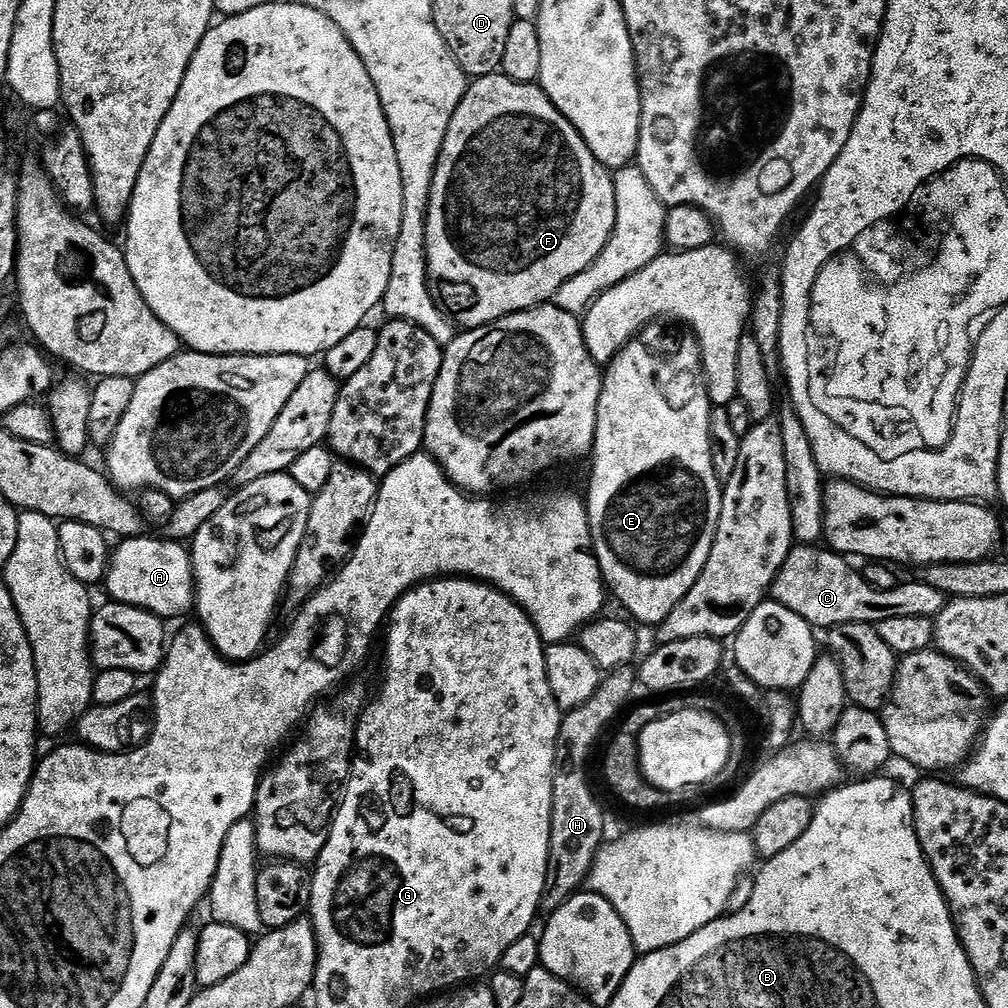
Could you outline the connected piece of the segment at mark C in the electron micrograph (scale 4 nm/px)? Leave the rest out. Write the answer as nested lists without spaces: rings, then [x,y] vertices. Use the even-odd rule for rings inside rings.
[[[797,543],[772,583],[770,593],[771,599],[786,606],[786,610],[794,610],[813,629],[831,630],[843,624],[875,626],[886,618],[934,618],[944,609],[945,593],[926,586],[923,579],[916,578],[909,584],[898,582],[890,590],[882,590],[866,582],[863,571],[855,572],[841,553],[820,547],[815,543]]]

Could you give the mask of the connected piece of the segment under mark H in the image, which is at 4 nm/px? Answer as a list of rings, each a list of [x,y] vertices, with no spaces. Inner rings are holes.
[[[631,667],[609,671],[601,679],[594,698],[590,698],[590,702],[586,702],[581,708],[569,711],[561,719],[556,743],[556,776],[552,779],[550,858],[544,896],[540,900],[541,913],[556,912],[587,885],[596,853],[605,843],[604,808],[596,801],[596,796],[588,785],[588,759],[591,758],[600,735],[607,730],[608,723],[625,711],[624,703],[631,698],[635,688],[638,688],[638,676]]]

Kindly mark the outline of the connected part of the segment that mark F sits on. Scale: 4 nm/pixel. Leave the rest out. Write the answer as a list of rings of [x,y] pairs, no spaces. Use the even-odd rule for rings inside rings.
[[[493,74],[491,76],[478,76],[469,83],[466,94],[462,98],[462,102],[458,106],[458,110],[454,110],[454,118],[450,120],[450,130],[446,132],[446,142],[440,151],[440,157],[436,163],[436,173],[434,174],[434,182],[432,183],[432,194],[430,206],[428,207],[428,218],[426,220],[426,254],[428,255],[428,275],[433,281],[441,280],[444,284],[453,284],[456,288],[448,288],[444,292],[444,300],[442,296],[442,304],[446,309],[449,317],[457,325],[463,326],[465,329],[481,328],[484,324],[492,324],[496,320],[501,320],[503,316],[509,316],[515,312],[525,312],[528,308],[541,307],[555,297],[556,292],[570,278],[574,278],[578,274],[582,274],[582,270],[586,270],[592,263],[596,261],[598,256],[602,254],[602,250],[610,242],[612,231],[616,226],[616,181],[613,173],[605,168],[603,164],[598,162],[598,158],[594,158],[594,154],[588,149],[588,144],[580,137],[580,131],[573,126],[566,117],[560,113],[554,106],[554,102],[540,87],[539,83],[523,84],[522,82],[514,82],[509,76],[503,74]]]

